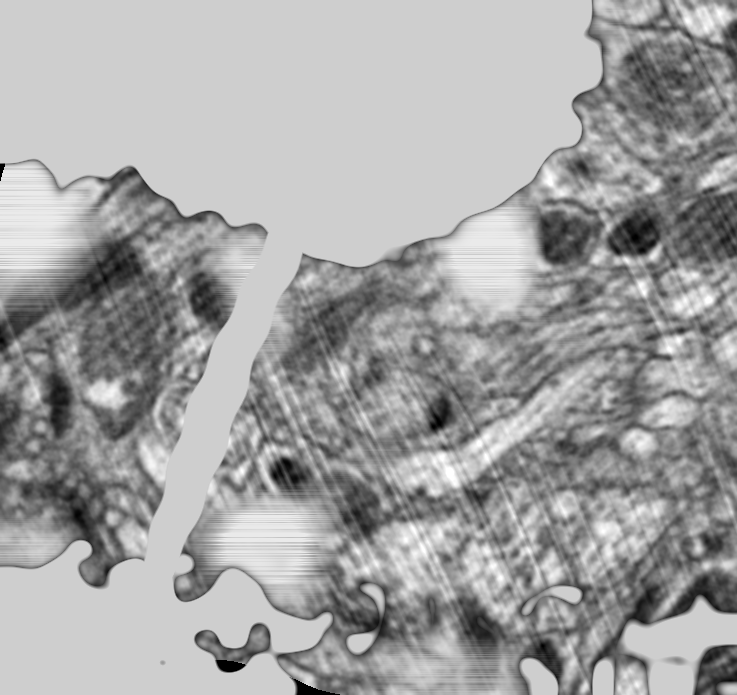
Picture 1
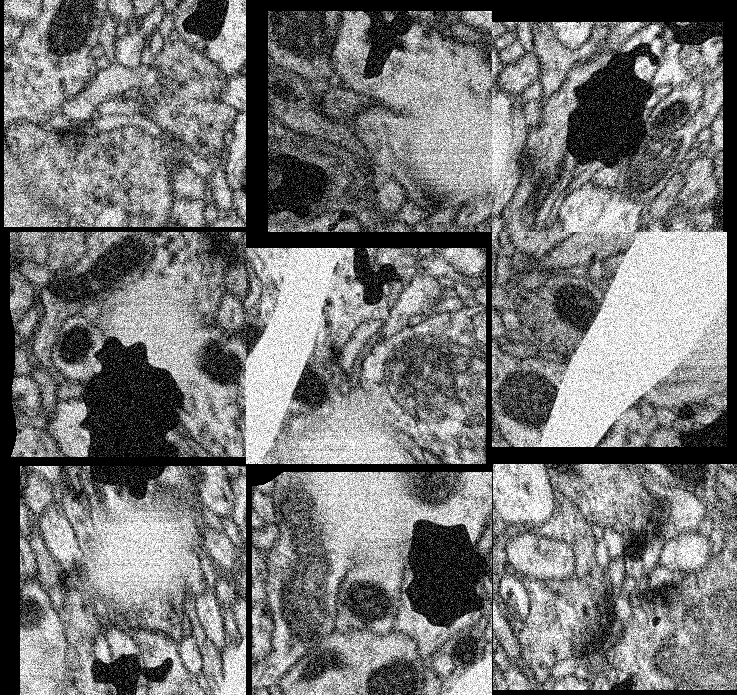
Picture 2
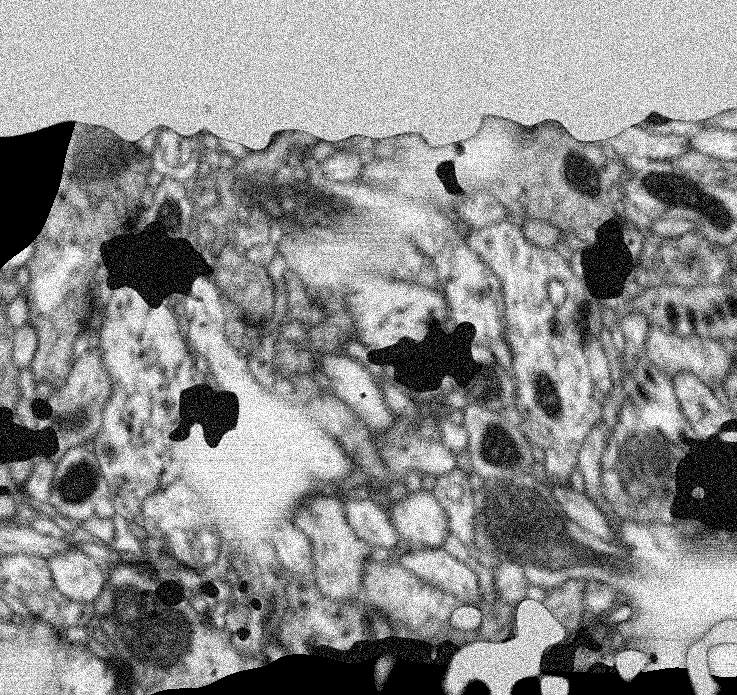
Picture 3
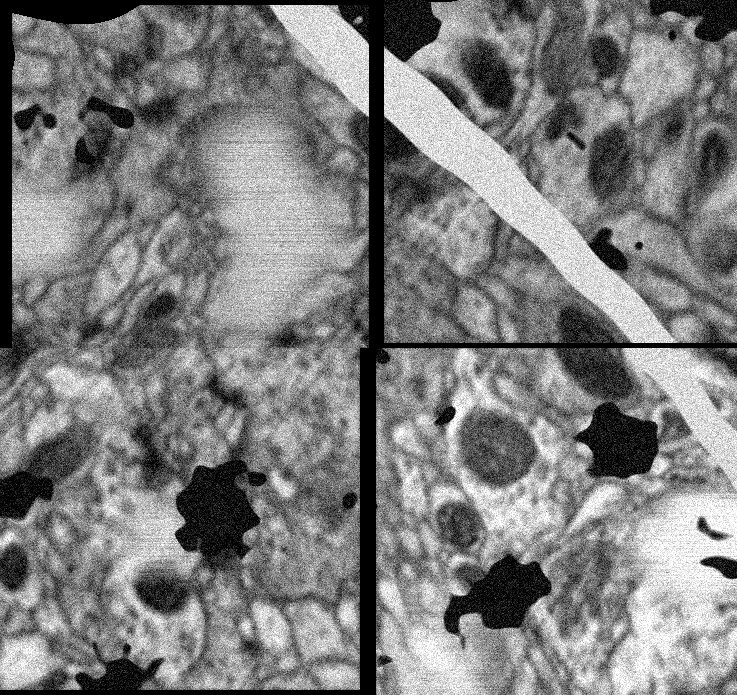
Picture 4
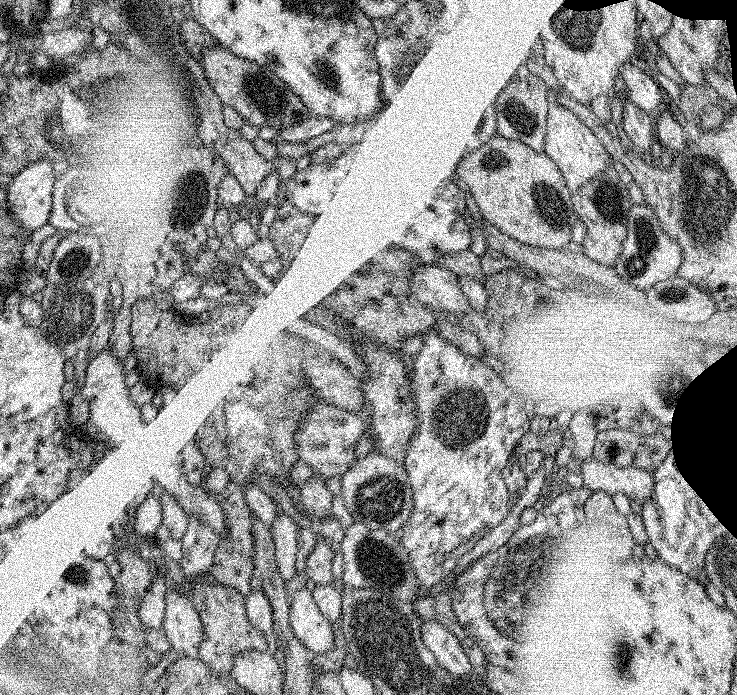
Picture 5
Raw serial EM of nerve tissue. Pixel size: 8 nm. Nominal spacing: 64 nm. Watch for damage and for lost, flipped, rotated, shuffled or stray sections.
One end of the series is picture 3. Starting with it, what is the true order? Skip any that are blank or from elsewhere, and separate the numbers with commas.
3, 1, 5, 2, 4

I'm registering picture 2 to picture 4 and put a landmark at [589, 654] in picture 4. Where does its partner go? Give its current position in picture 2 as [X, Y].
[460, 438]

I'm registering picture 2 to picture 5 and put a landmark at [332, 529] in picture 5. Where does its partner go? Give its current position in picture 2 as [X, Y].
[241, 576]

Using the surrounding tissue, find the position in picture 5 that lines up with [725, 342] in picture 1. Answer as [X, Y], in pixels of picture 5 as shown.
[270, 669]

